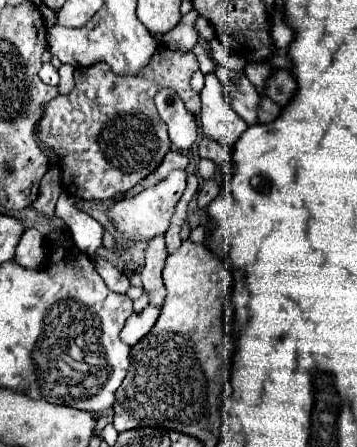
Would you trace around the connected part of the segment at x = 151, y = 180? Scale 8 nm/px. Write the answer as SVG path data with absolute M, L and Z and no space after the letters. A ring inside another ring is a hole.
M169 150L167 156L163 158L163 162L159 164L159 168L157 168L155 172L151 172L151 176L143 178L135 188L131 188L129 192L125 192L125 196L135 196L135 194L139 194L139 192L145 190L145 188L155 186L155 184L161 182L171 170L177 170L177 168L183 168L183 170L187 168L187 156L181 154L181 152L177 152L177 150Z

